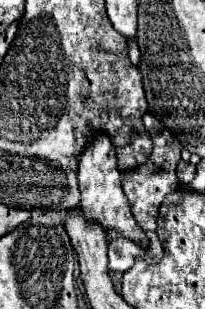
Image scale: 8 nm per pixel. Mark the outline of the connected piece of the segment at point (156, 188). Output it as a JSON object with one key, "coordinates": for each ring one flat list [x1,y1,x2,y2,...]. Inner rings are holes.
{"coordinates":[[151,113,143,115,143,123,145,123,151,139,153,139,153,153,151,153,149,161,145,165,141,165,137,171,123,173,121,187,129,199,129,207,131,207,131,213,135,217,137,225,147,233,147,231,155,231,155,227,157,227,157,213,159,213,163,199,179,187,175,167,181,161,181,149,183,147,179,143,179,139,169,129,165,129,163,123,159,119,155,119]]}

